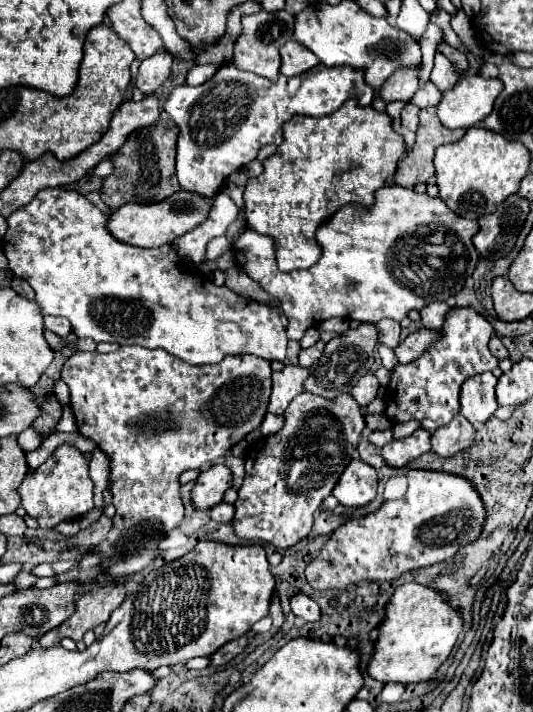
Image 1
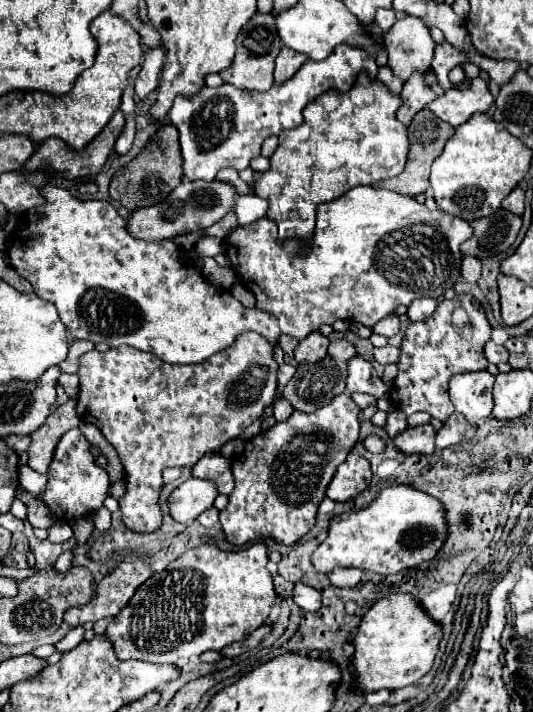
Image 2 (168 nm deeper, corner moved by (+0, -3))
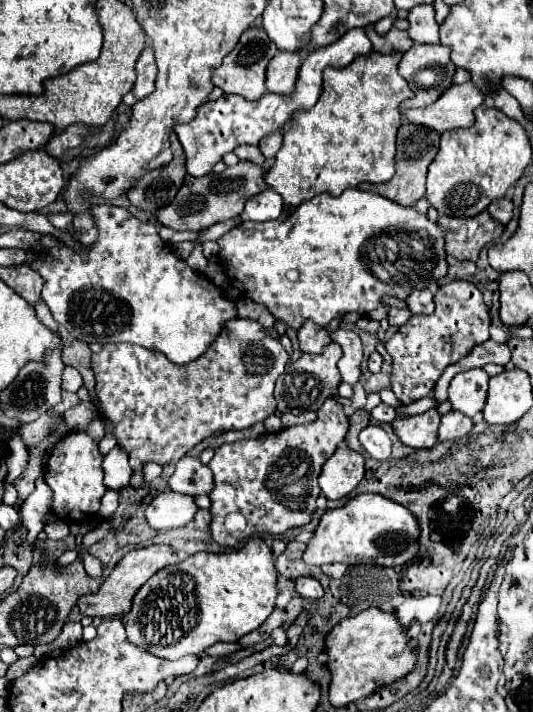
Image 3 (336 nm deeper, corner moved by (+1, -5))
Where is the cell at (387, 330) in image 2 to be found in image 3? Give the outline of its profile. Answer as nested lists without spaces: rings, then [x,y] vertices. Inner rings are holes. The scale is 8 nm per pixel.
[[[390,308],[388,310],[388,322],[390,322],[390,326],[396,326],[396,328],[402,326],[410,316],[412,314],[408,308]]]

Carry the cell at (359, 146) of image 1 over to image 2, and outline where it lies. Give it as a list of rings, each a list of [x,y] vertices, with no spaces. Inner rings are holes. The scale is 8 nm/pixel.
[[[361,74],[351,92],[323,94],[319,100],[315,100],[315,104],[309,104],[303,110],[305,120],[299,128],[279,134],[279,146],[271,156],[271,168],[253,184],[255,194],[263,196],[269,202],[267,218],[279,226],[279,244],[283,244],[287,238],[297,238],[301,242],[303,256],[307,256],[311,248],[315,210],[319,204],[337,200],[355,186],[373,184],[403,172],[409,154],[409,138],[407,128],[395,118],[399,106],[401,96],[393,96],[385,84],[379,80],[371,82],[365,74]]]

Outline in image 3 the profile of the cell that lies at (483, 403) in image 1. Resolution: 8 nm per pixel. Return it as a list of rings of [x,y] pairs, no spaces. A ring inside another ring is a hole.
[[[482,368],[456,374],[448,388],[448,400],[452,402],[452,408],[470,418],[482,412],[488,394],[488,380],[490,376]]]

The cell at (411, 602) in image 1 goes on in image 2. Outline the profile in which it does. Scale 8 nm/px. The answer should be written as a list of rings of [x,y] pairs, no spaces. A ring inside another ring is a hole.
[[[397,592],[377,600],[363,616],[359,632],[353,638],[353,666],[357,668],[355,688],[359,692],[375,692],[383,688],[397,690],[419,682],[431,670],[441,638],[441,624],[425,612],[413,594]]]

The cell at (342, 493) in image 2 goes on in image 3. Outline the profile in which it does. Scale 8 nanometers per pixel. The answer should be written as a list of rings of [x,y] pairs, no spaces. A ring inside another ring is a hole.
[[[340,444],[338,450],[326,460],[320,474],[320,488],[328,500],[348,496],[364,478],[364,456]]]

